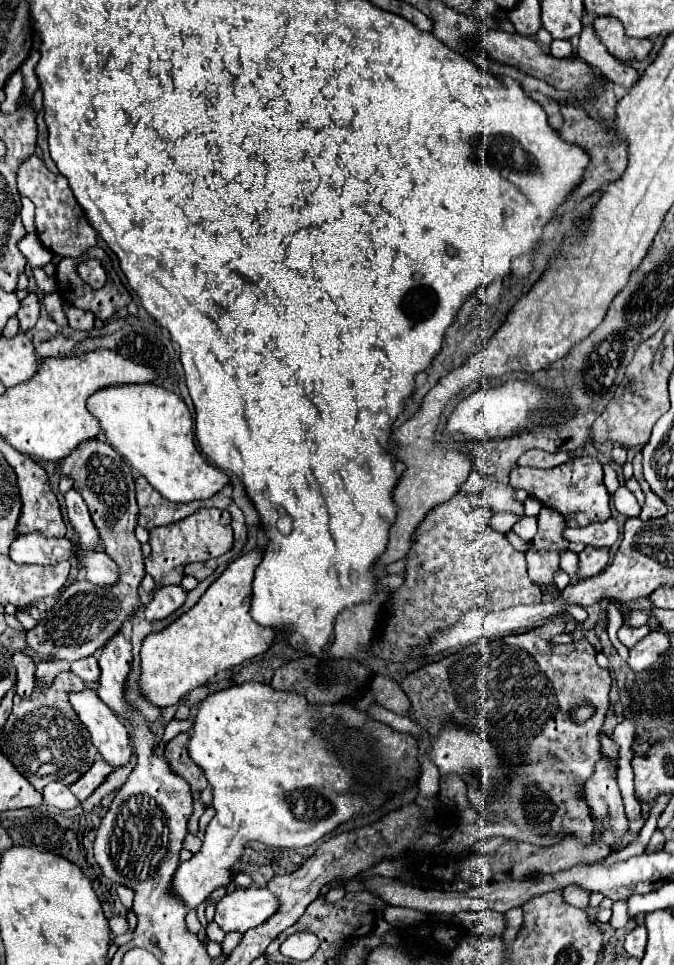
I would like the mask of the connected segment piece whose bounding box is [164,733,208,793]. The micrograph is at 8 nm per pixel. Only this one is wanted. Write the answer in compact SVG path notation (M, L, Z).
M180 733L172 741L168 741L168 745L164 749L164 757L168 759L172 771L190 783L192 793L198 793L198 791L206 789L208 781L204 777L204 771L192 761L192 757L188 753L188 737L190 737L190 733Z

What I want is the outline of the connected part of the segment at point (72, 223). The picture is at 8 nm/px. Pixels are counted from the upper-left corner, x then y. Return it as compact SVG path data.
M32 155L18 169L18 191L22 197L28 197L34 203L36 233L48 251L60 257L80 257L96 245L96 231L90 227L82 207L76 203L68 181L64 179L64 175L50 173L40 157Z

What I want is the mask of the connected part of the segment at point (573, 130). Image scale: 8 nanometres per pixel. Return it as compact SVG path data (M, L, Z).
M560 107L560 113L564 117L564 125L560 127L560 137L572 145L582 147L588 155L590 155L590 165L584 171L584 177L580 181L580 185L576 185L576 189L570 193L568 199L582 199L594 191L598 191L602 185L606 185L608 181L616 181L622 177L624 169L626 169L626 161L628 161L628 153L626 147L622 143L618 143L616 133L612 129L608 129L602 121L596 121L592 117L586 115L586 111L582 109L574 109L574 107Z

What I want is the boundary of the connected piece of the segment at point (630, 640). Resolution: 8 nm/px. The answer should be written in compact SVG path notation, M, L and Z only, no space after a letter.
M622 623L622 627L618 629L618 639L626 645L626 647L632 647L634 643L638 643L644 635L650 633L650 627L648 625L642 625L642 627L630 627L626 623Z

